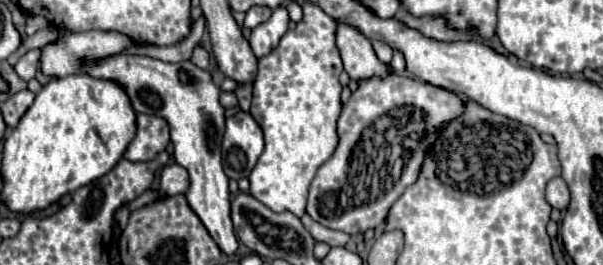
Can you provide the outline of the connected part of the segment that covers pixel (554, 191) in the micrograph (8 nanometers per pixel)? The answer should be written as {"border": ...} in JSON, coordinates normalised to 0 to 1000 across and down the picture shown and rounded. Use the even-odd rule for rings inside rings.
{"border":[[[917,672],[907,694],[907,762],[924,792],[937,792],[944,777],[944,717],[934,672]]]}

